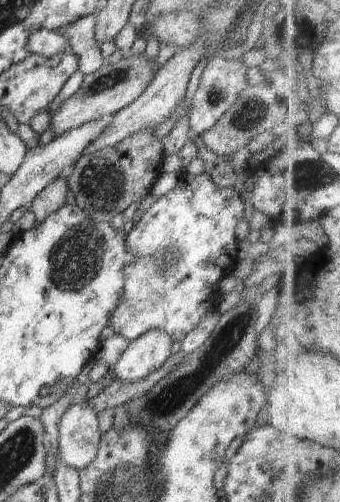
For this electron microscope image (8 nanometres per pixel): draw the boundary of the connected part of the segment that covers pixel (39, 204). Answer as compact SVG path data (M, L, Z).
M57 178L40 191L28 205L29 210L36 216L34 225L42 224L52 213L58 212L65 205L67 192L67 184L62 178Z

